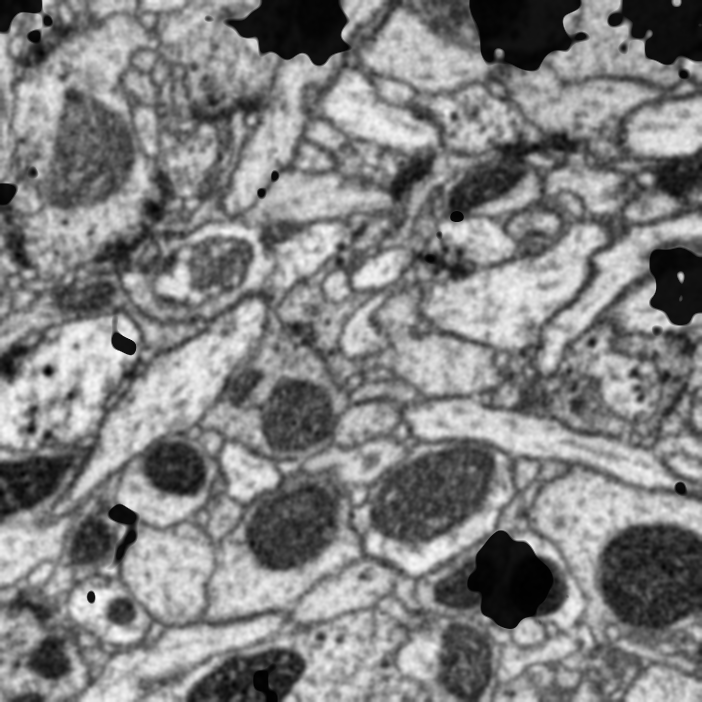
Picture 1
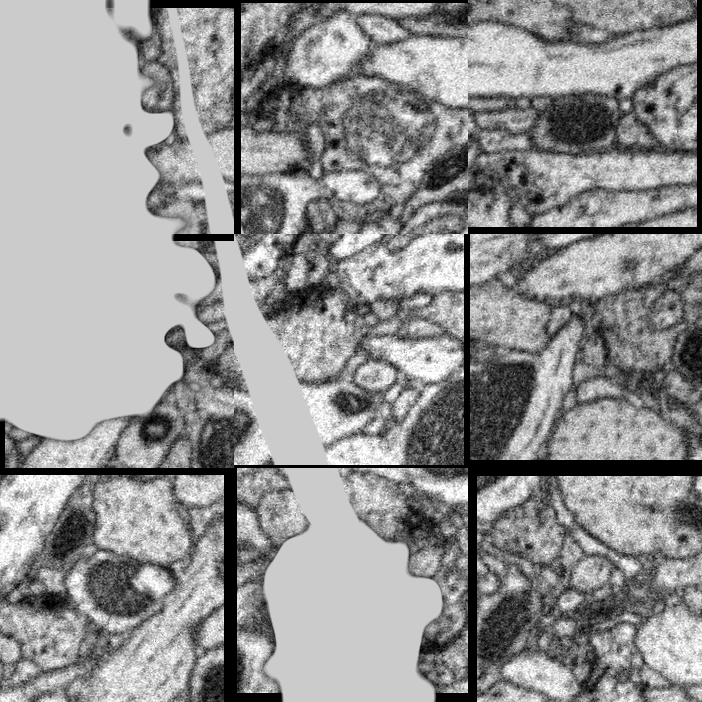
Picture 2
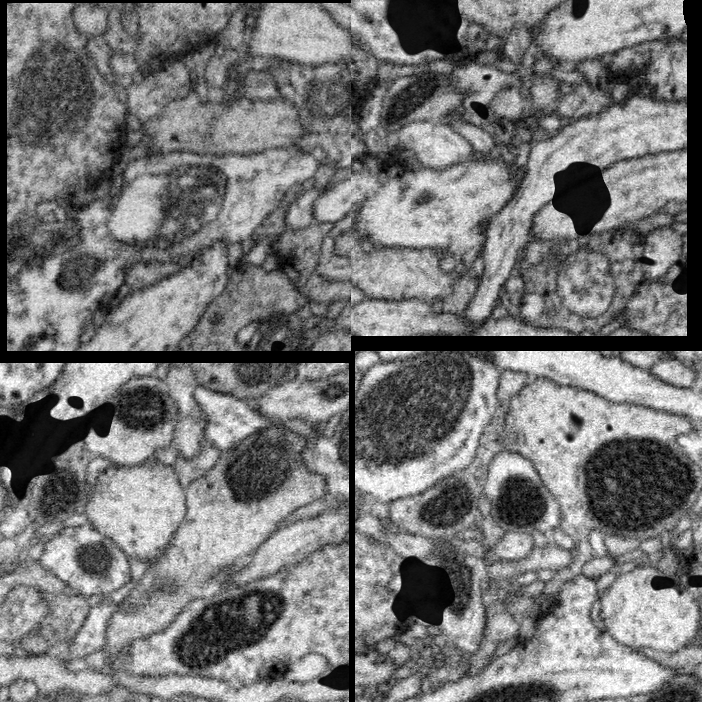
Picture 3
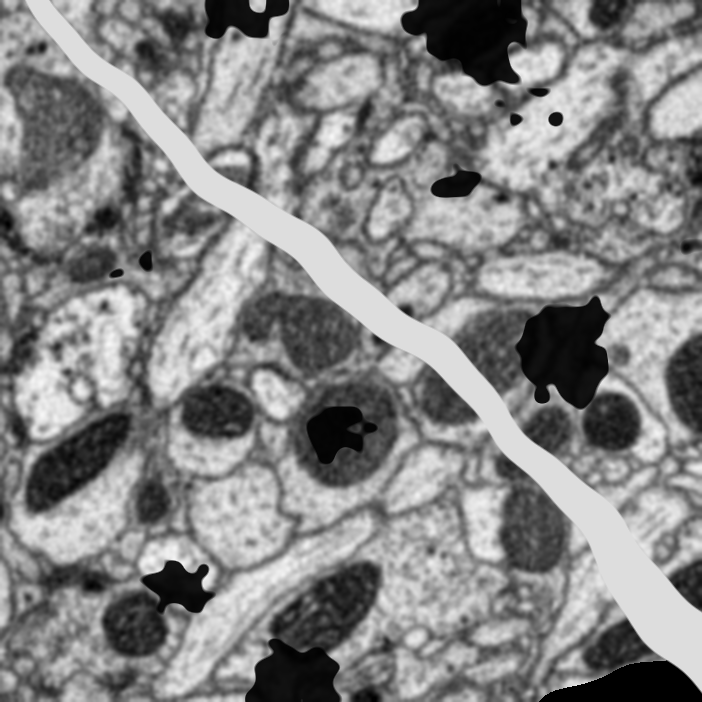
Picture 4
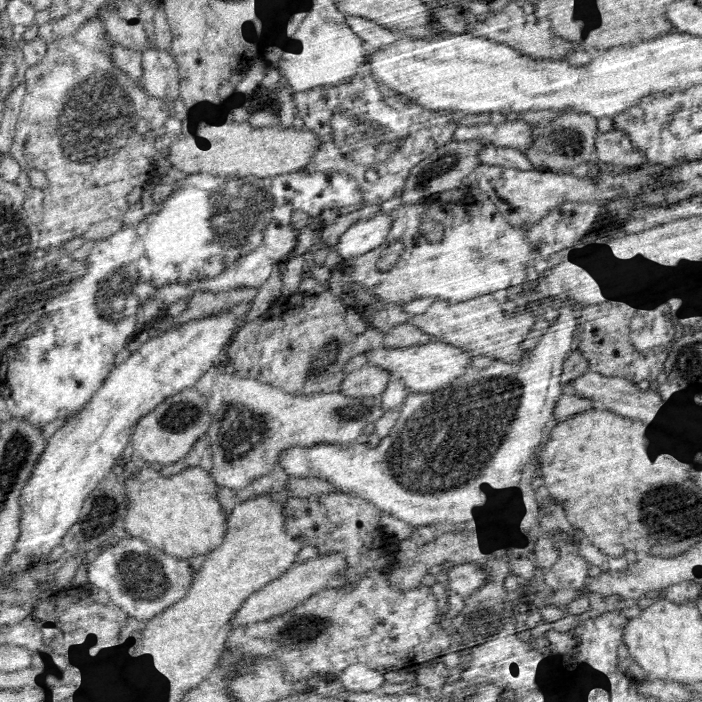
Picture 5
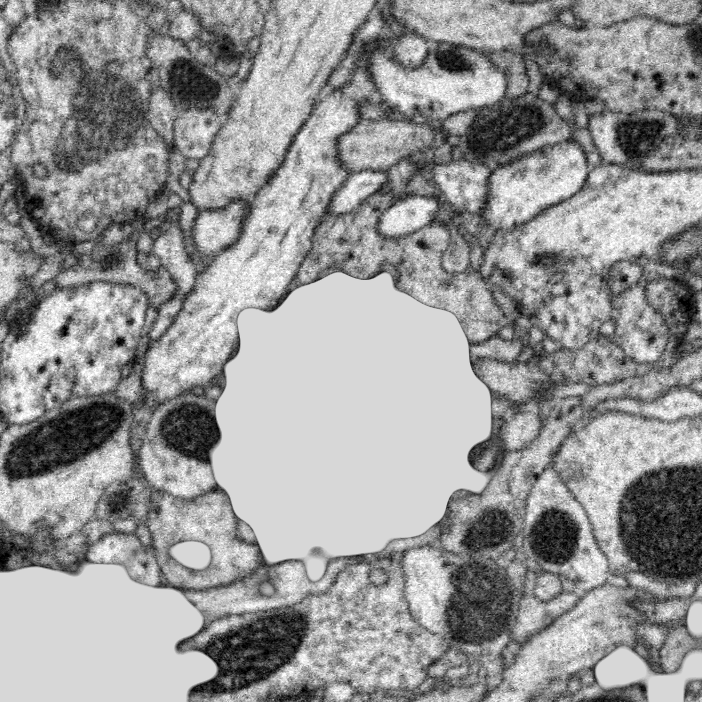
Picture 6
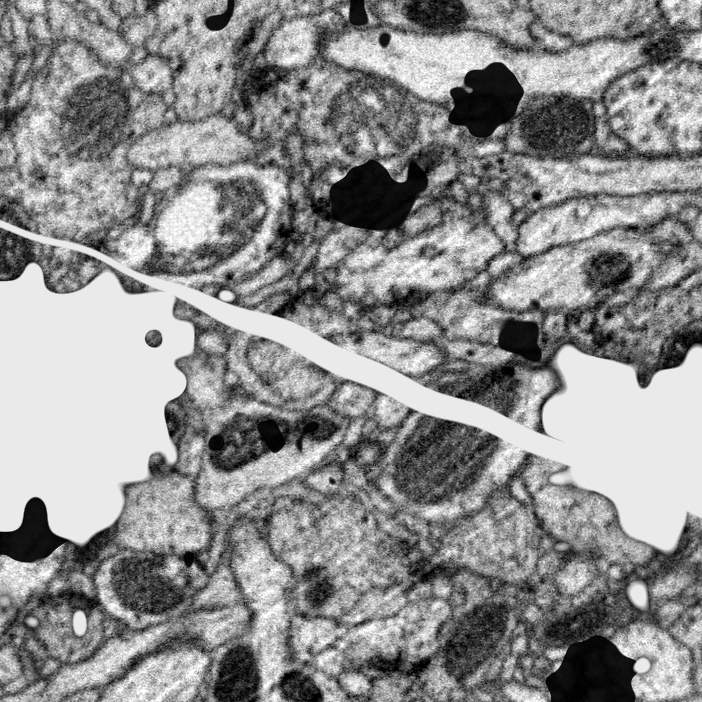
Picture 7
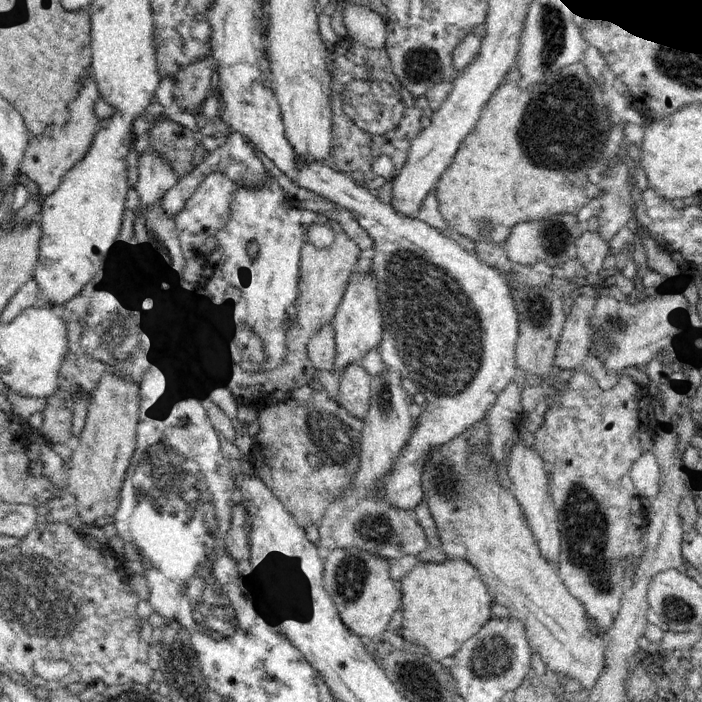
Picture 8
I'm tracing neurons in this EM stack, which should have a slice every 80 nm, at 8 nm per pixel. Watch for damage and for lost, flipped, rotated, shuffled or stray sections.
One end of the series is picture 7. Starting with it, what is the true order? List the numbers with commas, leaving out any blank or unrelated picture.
7, 2, 5, 8, 3, 1, 4, 6

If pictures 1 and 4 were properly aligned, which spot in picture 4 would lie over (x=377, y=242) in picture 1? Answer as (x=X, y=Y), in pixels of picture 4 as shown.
(x=379, y=120)

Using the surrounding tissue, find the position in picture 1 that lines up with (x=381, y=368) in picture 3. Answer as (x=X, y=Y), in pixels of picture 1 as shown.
(x=407, y=446)

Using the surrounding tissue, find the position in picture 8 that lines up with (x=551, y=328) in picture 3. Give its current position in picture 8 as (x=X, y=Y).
(x=409, y=153)

